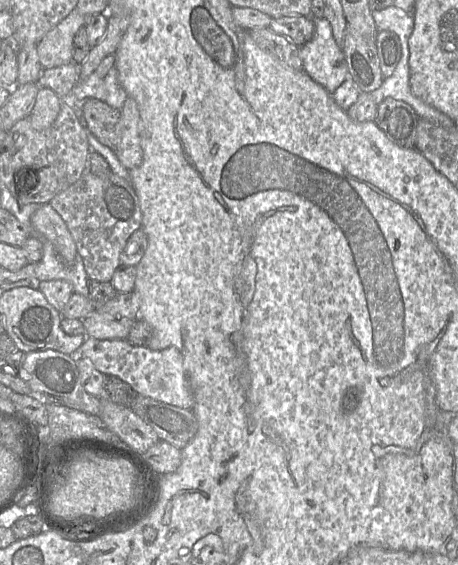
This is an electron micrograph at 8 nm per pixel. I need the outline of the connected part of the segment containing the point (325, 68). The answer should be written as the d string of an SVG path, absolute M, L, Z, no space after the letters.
M325 17L314 18L313 38L299 47L303 71L332 94L347 78L348 67Z

